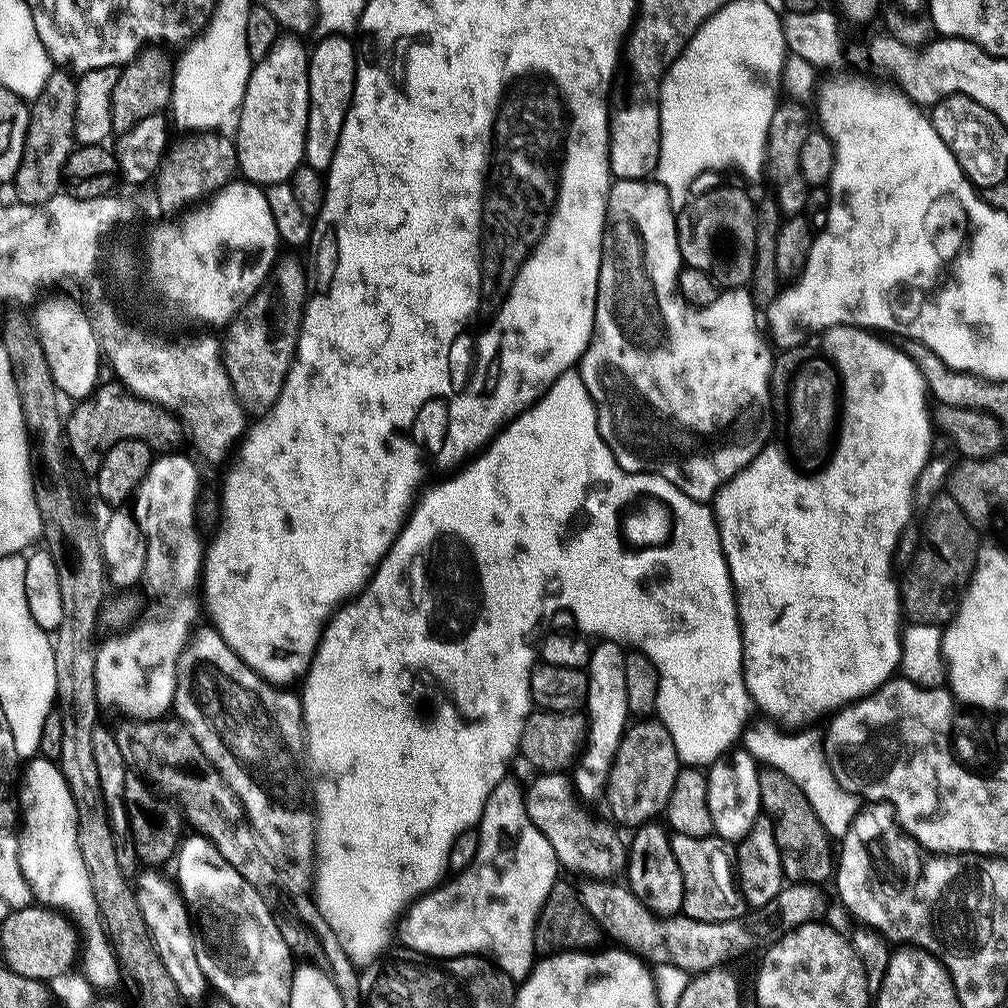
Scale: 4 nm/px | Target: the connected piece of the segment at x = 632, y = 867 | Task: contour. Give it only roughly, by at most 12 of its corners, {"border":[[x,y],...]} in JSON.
{"border":[[663,823],[631,833],[626,884],[658,917],[682,906]]}

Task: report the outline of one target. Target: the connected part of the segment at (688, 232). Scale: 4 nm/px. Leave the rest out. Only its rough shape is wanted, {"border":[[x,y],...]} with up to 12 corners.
{"border":[[696,196],[676,221],[681,261],[725,289],[752,279],[757,205]]}

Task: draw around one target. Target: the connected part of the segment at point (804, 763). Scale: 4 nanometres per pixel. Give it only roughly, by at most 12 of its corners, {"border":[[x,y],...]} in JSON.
{"border":[[767,718],[743,751],[776,768],[814,806],[829,837],[847,836],[858,800],[836,780],[812,730]]}

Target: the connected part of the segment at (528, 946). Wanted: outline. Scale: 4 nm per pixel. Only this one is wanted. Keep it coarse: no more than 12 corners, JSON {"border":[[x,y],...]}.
{"border":[[506,778],[478,854],[420,897],[398,940],[487,958],[513,982],[562,869]]}

